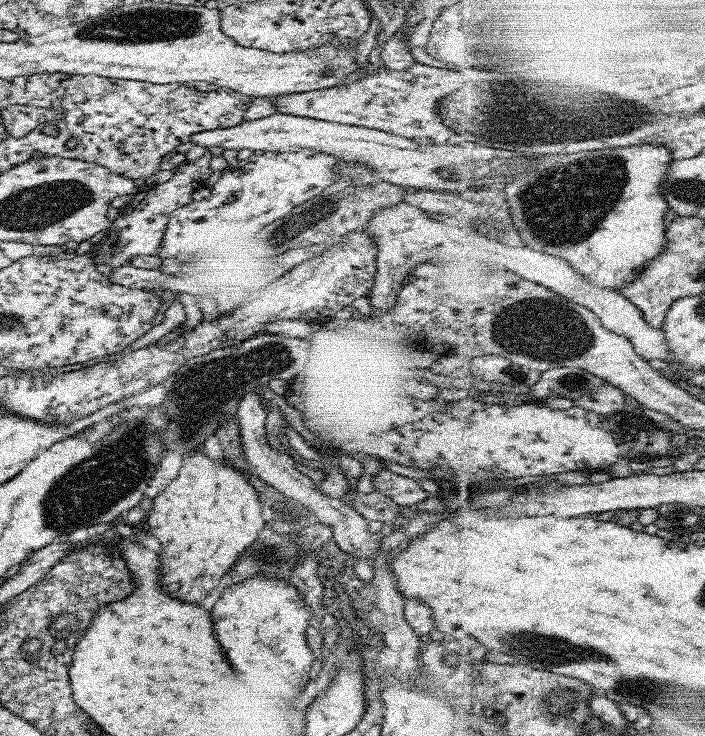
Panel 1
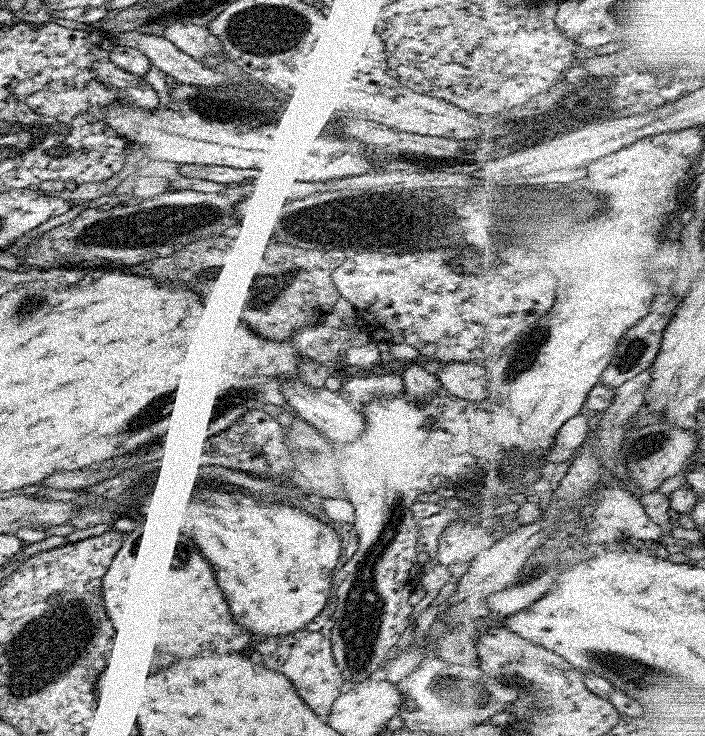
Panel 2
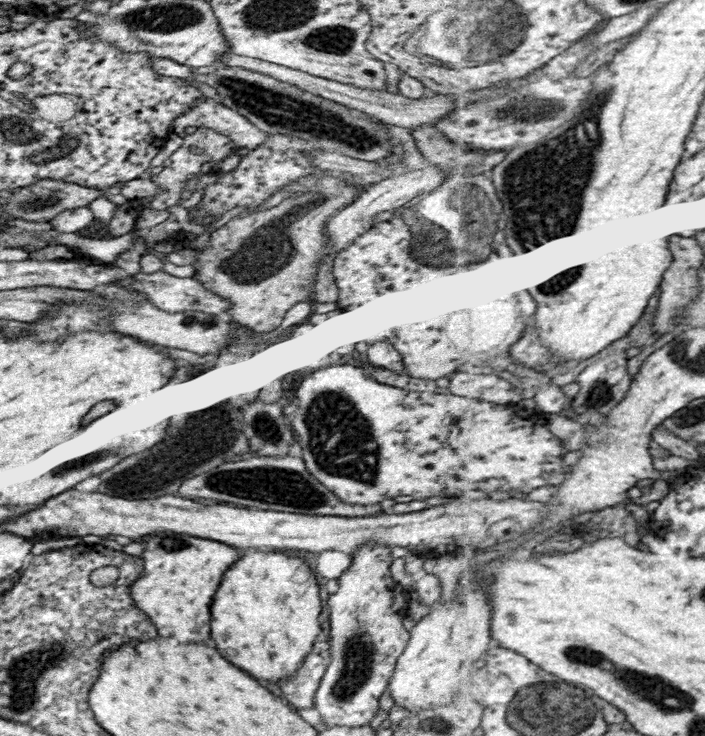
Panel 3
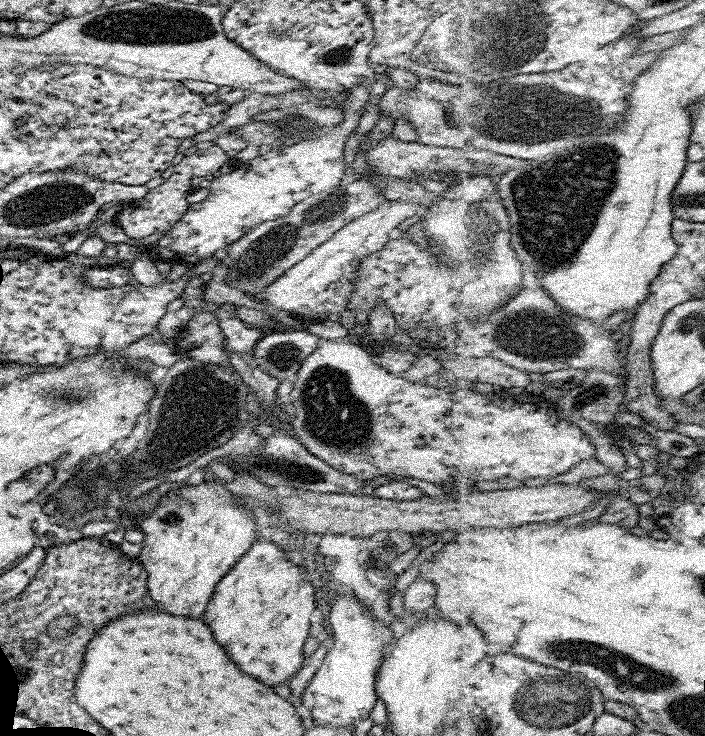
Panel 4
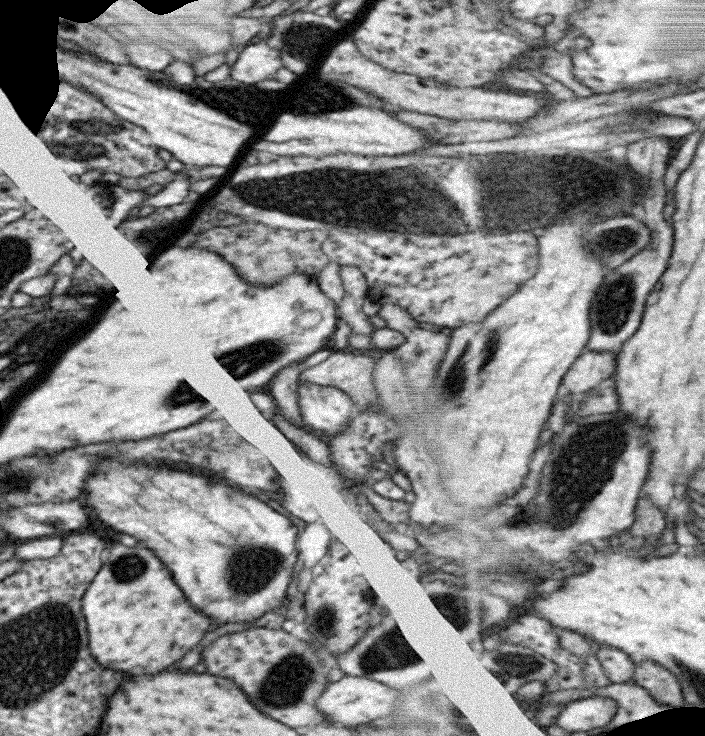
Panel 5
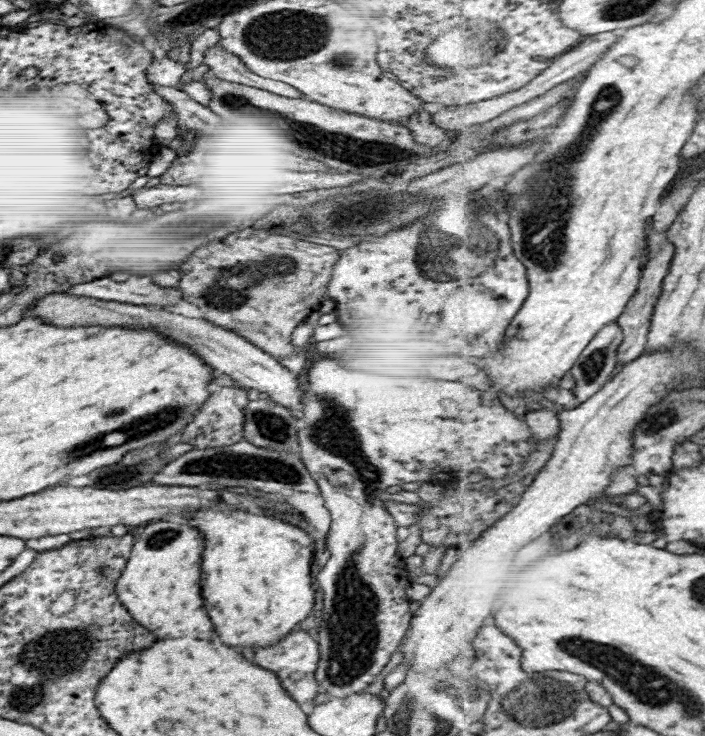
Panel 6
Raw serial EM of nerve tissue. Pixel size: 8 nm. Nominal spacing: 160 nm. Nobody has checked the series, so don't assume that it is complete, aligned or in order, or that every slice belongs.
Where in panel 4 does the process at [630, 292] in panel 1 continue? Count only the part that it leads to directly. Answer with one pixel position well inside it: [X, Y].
[684, 279]

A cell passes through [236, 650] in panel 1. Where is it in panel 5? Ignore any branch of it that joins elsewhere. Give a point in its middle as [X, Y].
[235, 561]

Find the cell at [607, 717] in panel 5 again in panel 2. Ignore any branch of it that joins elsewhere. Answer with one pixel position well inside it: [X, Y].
[561, 712]

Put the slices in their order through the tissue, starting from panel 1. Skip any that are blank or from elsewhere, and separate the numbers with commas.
1, 4, 3, 6, 2, 5

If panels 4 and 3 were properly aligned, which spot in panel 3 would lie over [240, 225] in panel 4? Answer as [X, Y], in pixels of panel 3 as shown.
[237, 216]

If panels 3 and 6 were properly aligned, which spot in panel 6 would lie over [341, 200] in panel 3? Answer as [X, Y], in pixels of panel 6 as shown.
[346, 213]

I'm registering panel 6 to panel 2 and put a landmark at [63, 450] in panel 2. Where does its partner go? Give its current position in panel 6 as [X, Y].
[67, 451]

